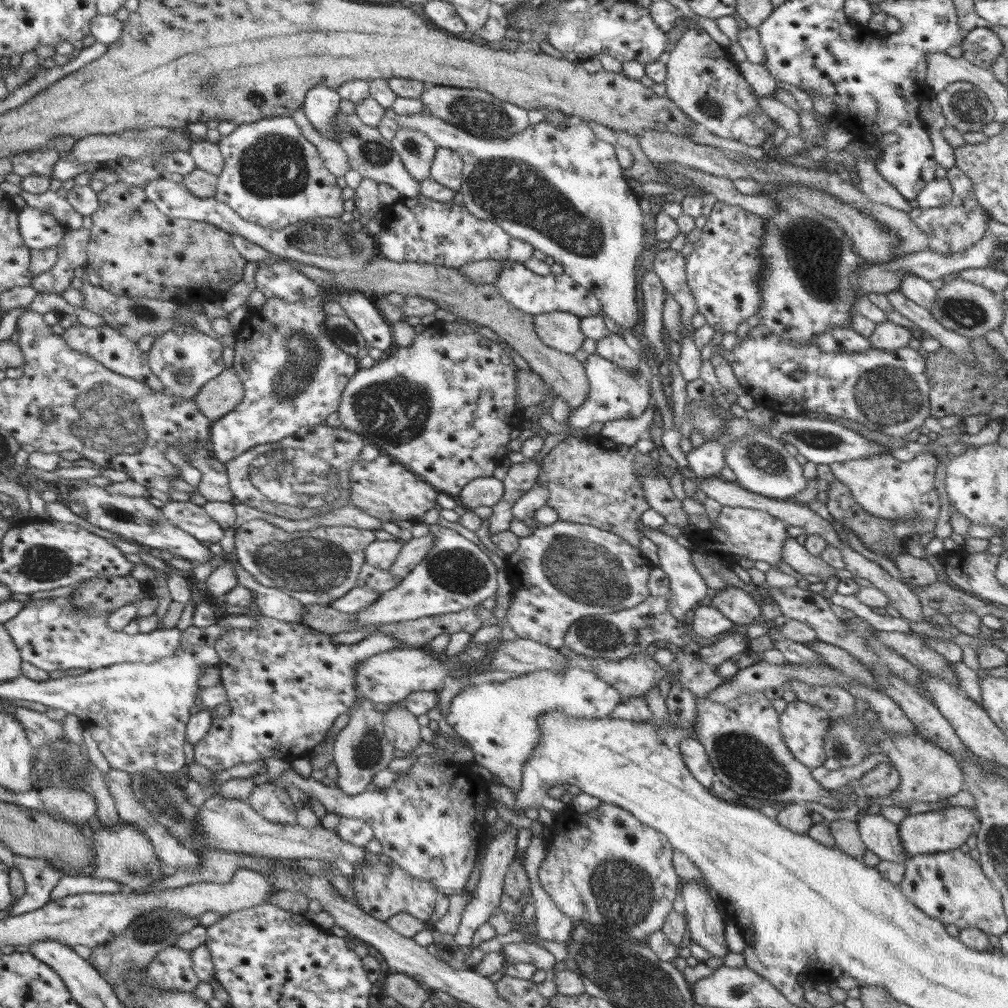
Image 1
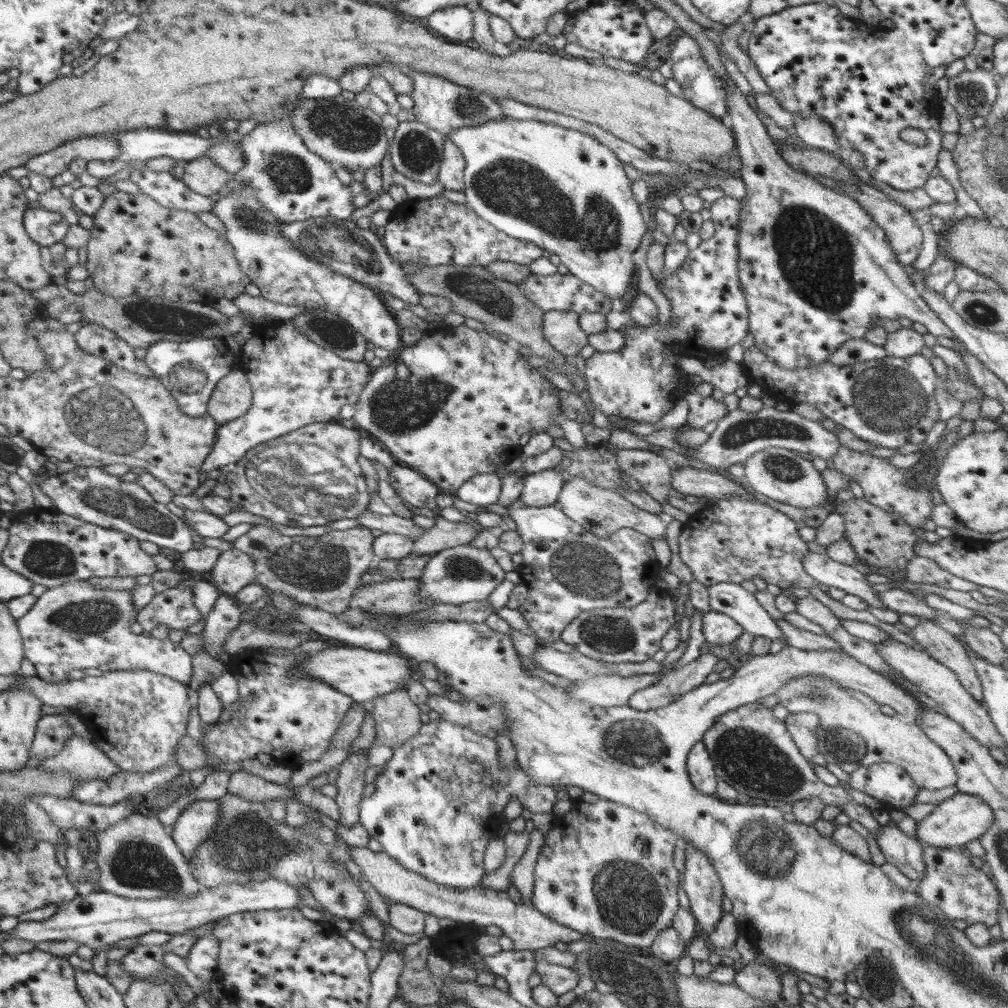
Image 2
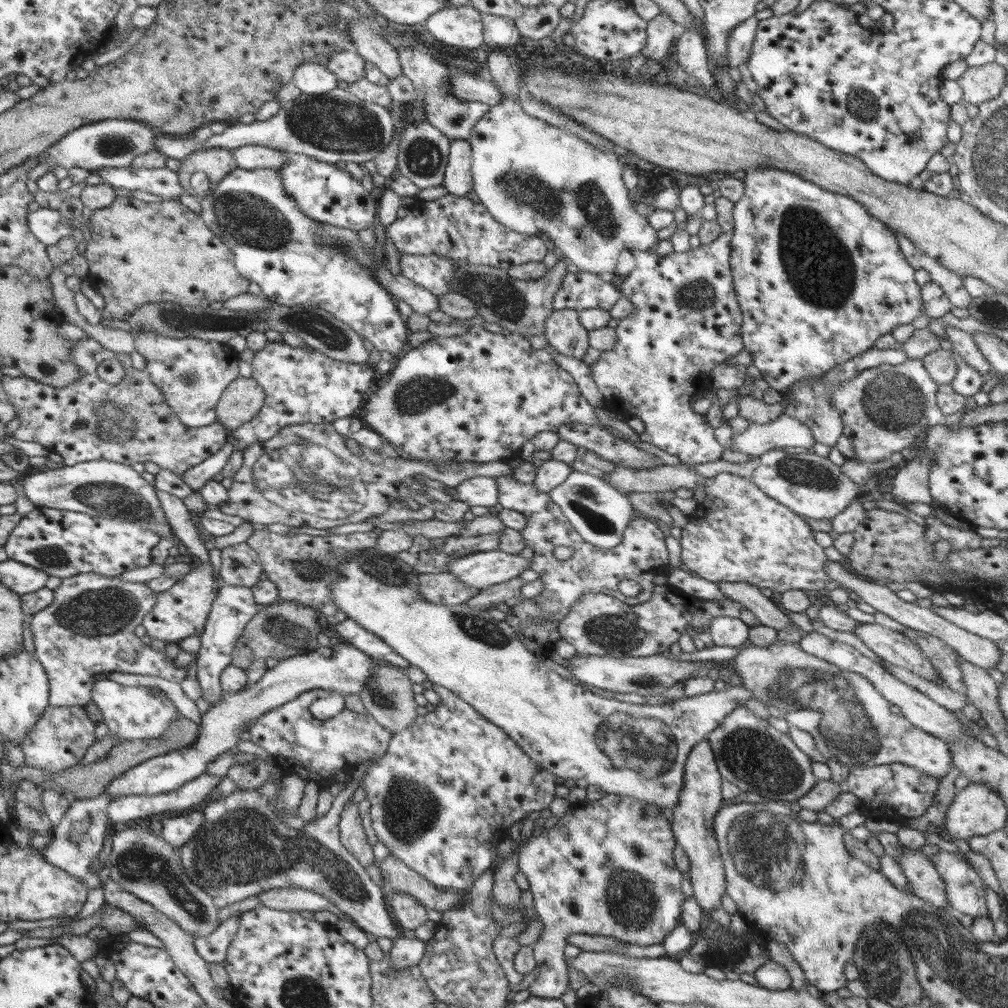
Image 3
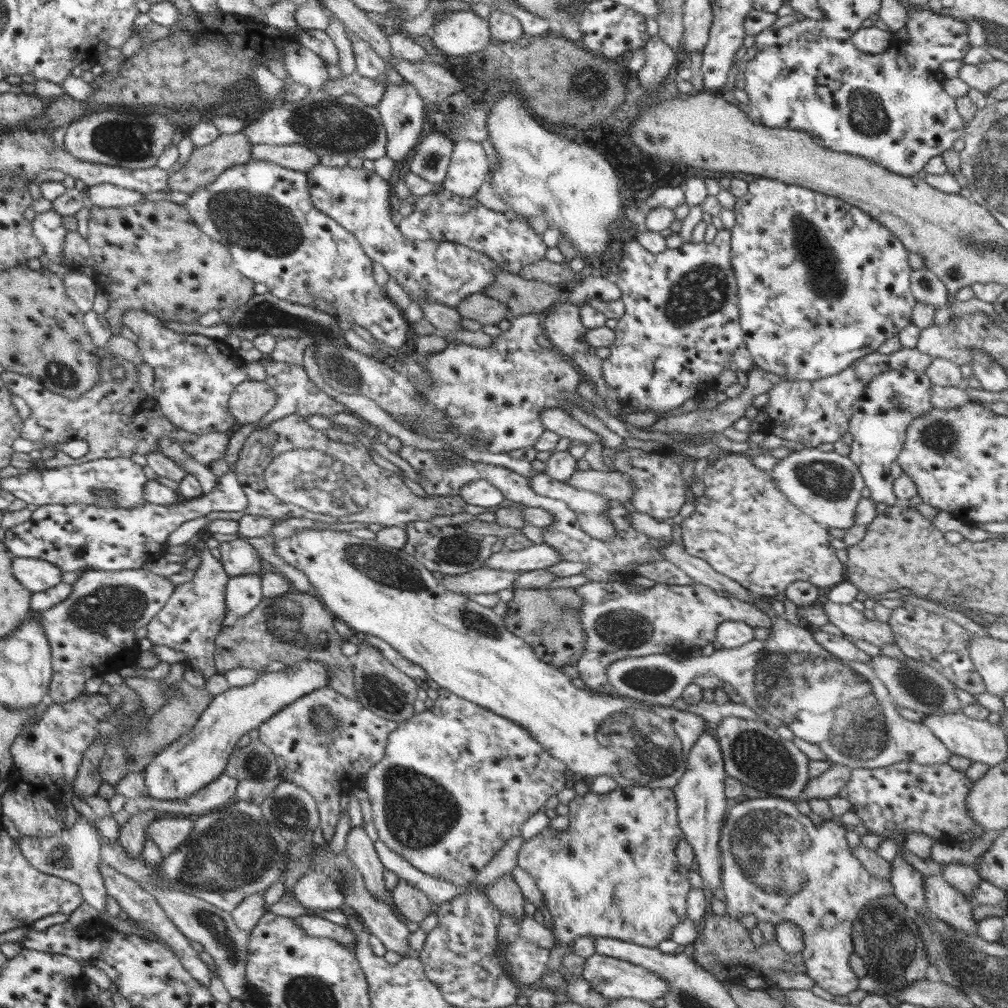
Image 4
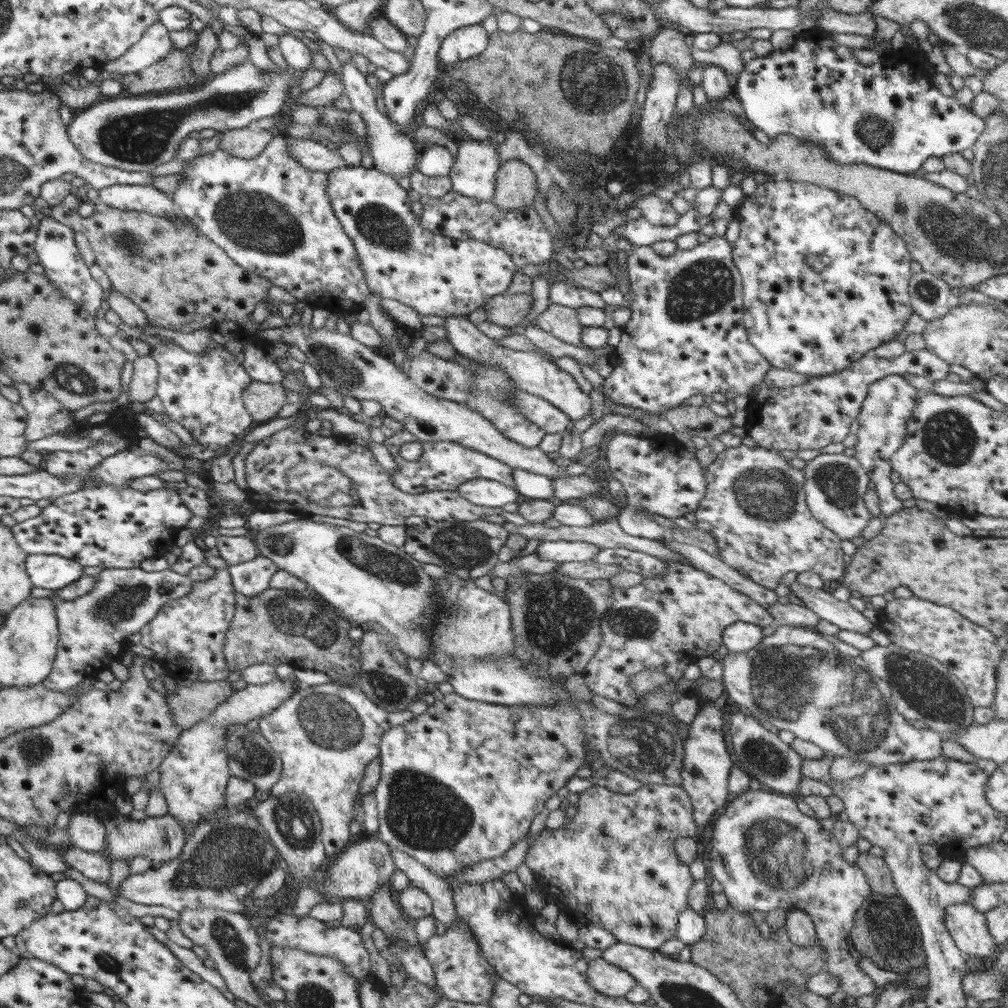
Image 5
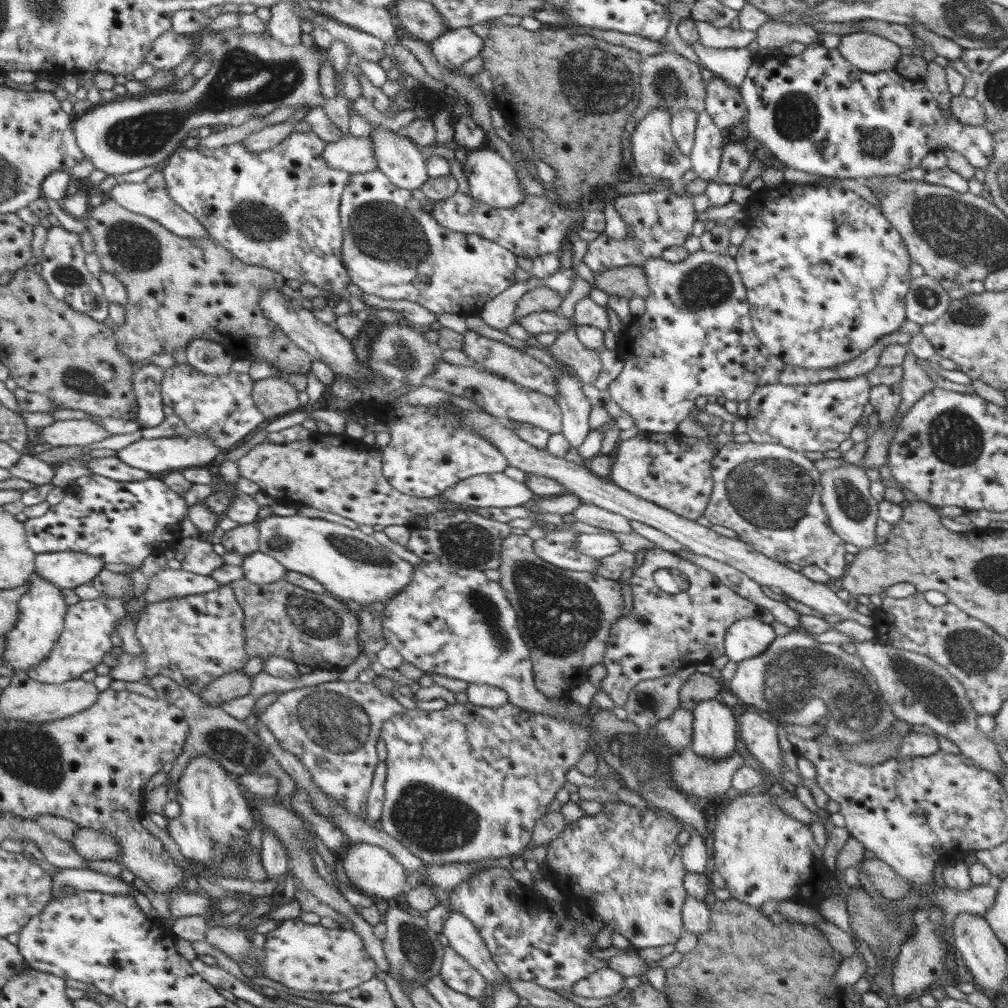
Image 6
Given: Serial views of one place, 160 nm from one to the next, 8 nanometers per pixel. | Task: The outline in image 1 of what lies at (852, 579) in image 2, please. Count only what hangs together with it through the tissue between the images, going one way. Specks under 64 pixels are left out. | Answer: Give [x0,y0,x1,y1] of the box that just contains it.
[782,536,835,581]

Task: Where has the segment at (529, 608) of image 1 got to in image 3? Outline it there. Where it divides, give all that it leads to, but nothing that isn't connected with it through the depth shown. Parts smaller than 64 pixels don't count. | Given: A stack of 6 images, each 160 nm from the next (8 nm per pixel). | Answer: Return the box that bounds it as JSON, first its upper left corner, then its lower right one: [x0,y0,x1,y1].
[496,475,670,622]

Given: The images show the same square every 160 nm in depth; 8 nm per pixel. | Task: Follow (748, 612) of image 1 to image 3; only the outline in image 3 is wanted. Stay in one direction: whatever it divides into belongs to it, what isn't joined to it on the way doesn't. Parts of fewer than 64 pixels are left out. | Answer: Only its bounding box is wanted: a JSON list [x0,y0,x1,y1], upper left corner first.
[662,567,728,601]

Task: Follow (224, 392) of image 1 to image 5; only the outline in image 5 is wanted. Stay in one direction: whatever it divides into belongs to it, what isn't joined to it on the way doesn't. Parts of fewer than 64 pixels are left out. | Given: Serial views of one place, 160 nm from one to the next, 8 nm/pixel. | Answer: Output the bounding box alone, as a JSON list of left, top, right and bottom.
[242,380,287,423]

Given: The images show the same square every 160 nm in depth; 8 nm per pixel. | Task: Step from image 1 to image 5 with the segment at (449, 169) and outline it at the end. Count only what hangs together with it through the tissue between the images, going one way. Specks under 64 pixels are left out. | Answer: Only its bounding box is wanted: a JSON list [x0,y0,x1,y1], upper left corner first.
[449,140,500,202]

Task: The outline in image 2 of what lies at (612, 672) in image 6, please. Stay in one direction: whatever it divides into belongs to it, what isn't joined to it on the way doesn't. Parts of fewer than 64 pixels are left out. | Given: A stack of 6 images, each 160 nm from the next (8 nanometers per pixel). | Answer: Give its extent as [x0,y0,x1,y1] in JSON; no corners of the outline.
[560,588,678,662]

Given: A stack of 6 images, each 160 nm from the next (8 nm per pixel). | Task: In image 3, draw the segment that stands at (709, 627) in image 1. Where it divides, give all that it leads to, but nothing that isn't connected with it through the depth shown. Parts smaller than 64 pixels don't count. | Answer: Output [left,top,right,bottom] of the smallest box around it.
[708,616,750,648]

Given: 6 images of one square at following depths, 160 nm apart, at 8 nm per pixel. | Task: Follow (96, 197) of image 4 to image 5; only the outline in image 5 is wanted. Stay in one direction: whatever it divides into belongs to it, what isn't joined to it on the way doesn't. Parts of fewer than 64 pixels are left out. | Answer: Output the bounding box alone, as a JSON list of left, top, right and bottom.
[99,185,179,216]

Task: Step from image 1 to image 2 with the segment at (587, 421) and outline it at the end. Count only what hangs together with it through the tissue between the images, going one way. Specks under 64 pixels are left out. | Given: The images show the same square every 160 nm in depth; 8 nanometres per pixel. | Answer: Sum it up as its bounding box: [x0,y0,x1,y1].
[584,195,749,424]

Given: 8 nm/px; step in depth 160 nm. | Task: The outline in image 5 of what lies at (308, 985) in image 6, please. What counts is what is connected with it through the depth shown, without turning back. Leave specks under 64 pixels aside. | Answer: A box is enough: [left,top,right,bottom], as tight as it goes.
[267,910,371,981]

